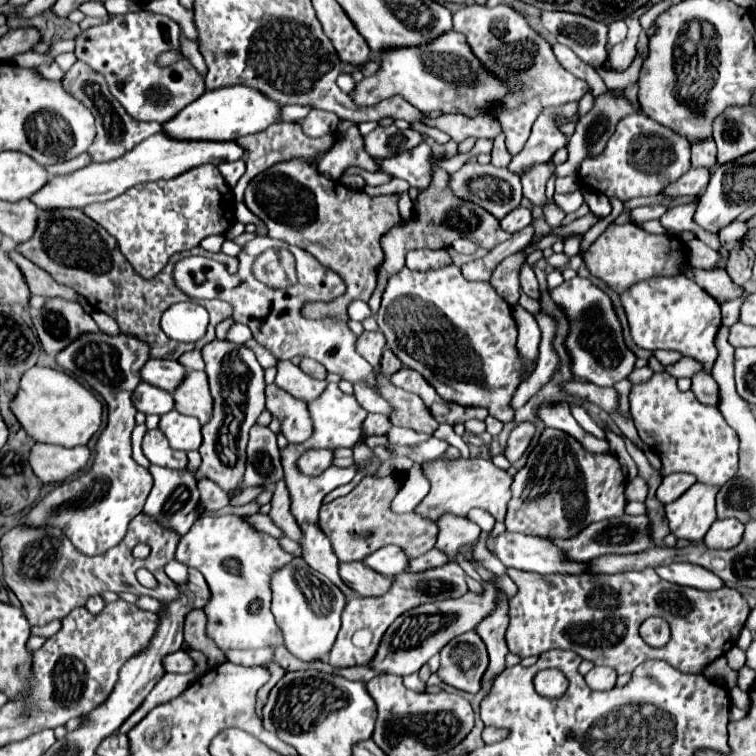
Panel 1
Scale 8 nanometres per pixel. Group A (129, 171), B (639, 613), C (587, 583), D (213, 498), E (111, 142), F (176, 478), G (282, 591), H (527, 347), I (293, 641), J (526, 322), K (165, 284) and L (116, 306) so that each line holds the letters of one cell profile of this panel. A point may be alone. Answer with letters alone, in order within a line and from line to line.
A
B C
D
E
F
G I
H J
K L

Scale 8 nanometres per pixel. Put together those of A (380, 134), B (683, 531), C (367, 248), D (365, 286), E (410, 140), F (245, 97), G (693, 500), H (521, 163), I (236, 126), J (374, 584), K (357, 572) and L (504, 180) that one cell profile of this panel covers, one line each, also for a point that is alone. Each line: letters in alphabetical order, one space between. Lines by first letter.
A E
B G
C D
F I
H
J K
L

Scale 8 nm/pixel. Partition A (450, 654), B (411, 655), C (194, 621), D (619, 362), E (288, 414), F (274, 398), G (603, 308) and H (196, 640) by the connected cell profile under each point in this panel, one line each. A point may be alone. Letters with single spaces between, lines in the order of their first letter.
A
B
C H
D G
E F

